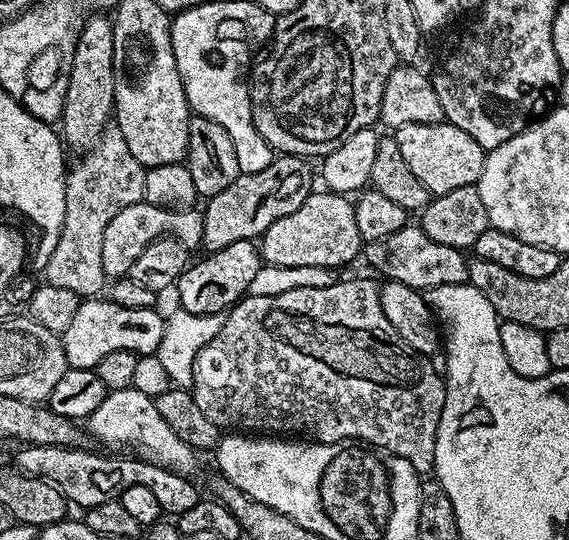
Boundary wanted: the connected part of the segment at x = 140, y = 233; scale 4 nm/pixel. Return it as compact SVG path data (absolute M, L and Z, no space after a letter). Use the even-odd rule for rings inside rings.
M146 202L125 206L125 210L121 210L121 214L115 215L113 222L109 222L109 226L105 226L105 238L101 242L101 266L104 277L118 278L128 275L133 262L137 262L137 258L141 258L141 254L145 250L145 246L149 246L149 242L175 233L178 234L187 249L200 249L204 238L203 212L200 209L192 208L175 213L172 209L161 208Z

